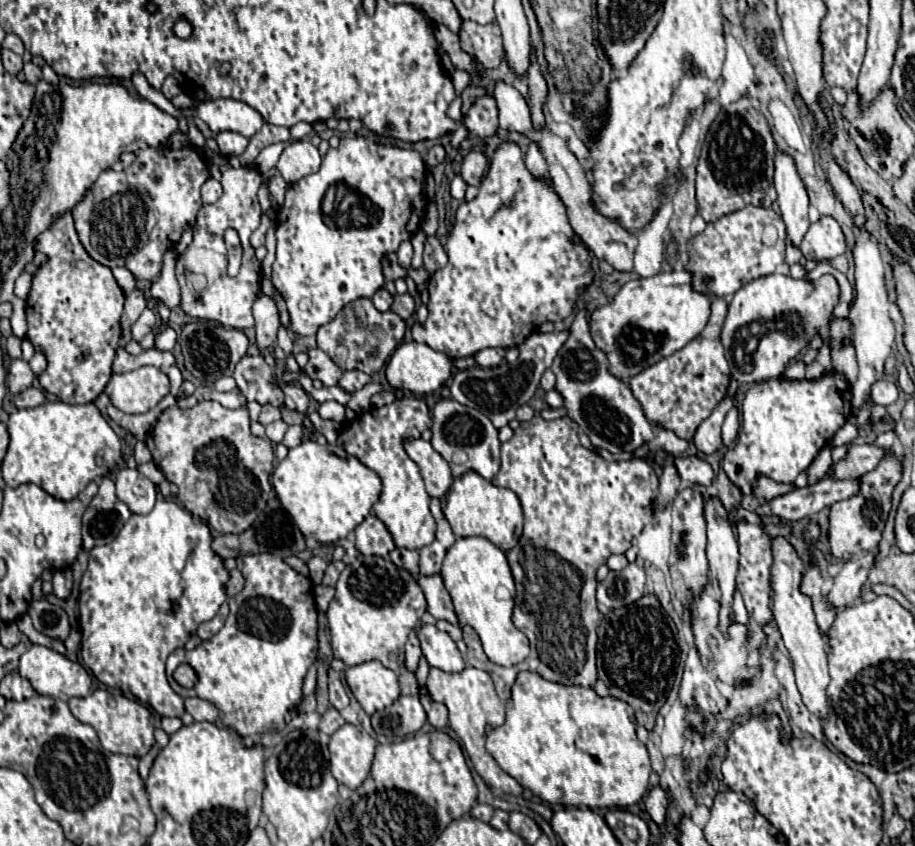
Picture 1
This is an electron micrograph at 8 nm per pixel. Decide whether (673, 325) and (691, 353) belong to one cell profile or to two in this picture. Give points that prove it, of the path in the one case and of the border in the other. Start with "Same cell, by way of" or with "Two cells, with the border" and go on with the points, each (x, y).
Two cells, with the border (662, 359), (673, 355), (675, 351), (685, 347), (689, 341), (695, 339), (703, 331), (706, 325)

